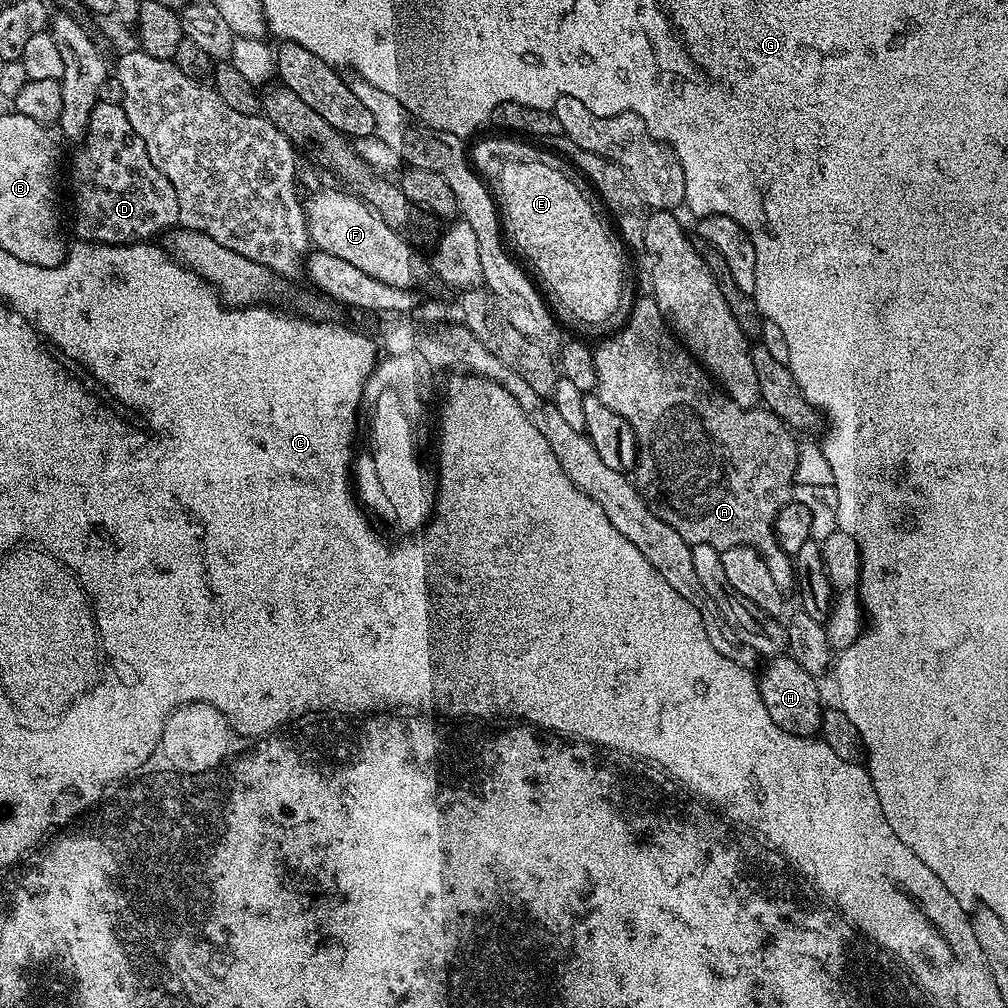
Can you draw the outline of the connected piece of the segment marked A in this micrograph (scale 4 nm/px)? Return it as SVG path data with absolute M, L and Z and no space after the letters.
M651 294L638 297L636 305L632 308L632 313L628 316L628 325L617 336L612 336L609 340L602 341L600 349L598 347L595 349L594 370L596 371L594 395L603 404L610 406L610 410L614 410L614 414L622 414L622 418L626 418L626 422L630 422L630 426L636 431L638 459L634 469L634 483L636 491L648 503L648 508L651 512L658 514L658 518L662 518L662 522L666 522L666 526L674 526L674 530L678 530L678 534L682 534L682 538L687 544L705 544L721 550L730 546L749 544L751 548L755 548L759 552L760 557L766 562L766 566L770 566L770 574L774 577L778 590L785 594L791 593L796 586L794 560L789 553L784 551L776 535L774 517L782 507L781 501L793 495L794 481L797 479L797 477L795 478L796 440L792 437L794 435L793 429L785 424L779 416L769 412L767 408L763 406L740 408L738 402L734 402L727 396L718 387L715 379L697 363L692 353L674 335L668 323L665 322L664 315L658 310L658 302Z

